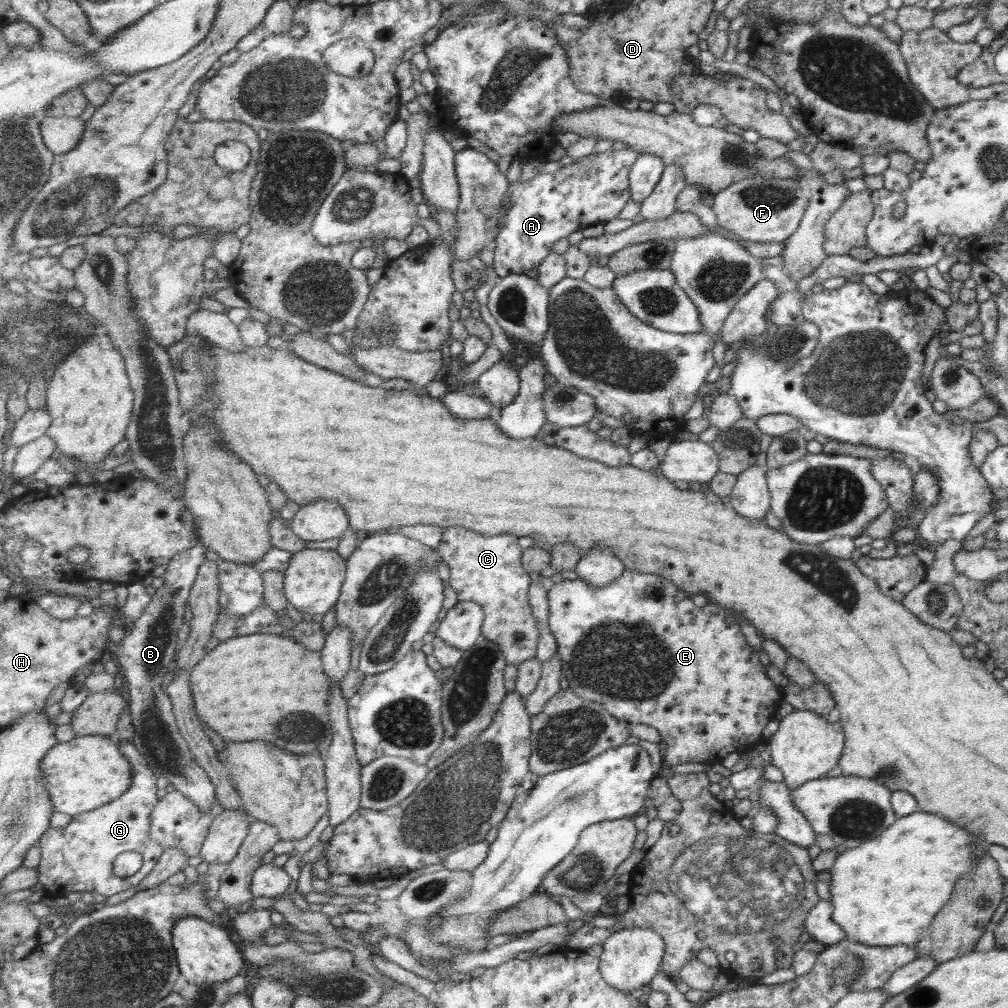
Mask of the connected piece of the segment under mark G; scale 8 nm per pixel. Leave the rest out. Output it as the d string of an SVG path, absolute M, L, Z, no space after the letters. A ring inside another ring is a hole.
M132 740L120 741L120 744L124 756L134 766L133 783L128 792L98 810L73 817L74 822L66 828L51 828L40 841L42 860L38 869L46 896L65 898L70 892L91 892L97 898L114 896L143 884L165 853L166 848L152 839L152 815L161 799L158 796L158 776ZM124 852L143 854L145 863L138 874L118 876L115 873L114 863Z

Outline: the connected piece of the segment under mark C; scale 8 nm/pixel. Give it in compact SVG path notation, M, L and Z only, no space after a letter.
M452 526L444 530L443 540L438 552L443 556L451 569L449 583L454 587L462 601L479 602L487 611L483 634L492 642L500 643L509 664L519 666L523 662L539 656L539 642L543 630L538 628L538 619L531 605L531 588L533 585L529 569L524 566L525 549L520 546L520 536L515 534L496 534L486 536L481 532Z

